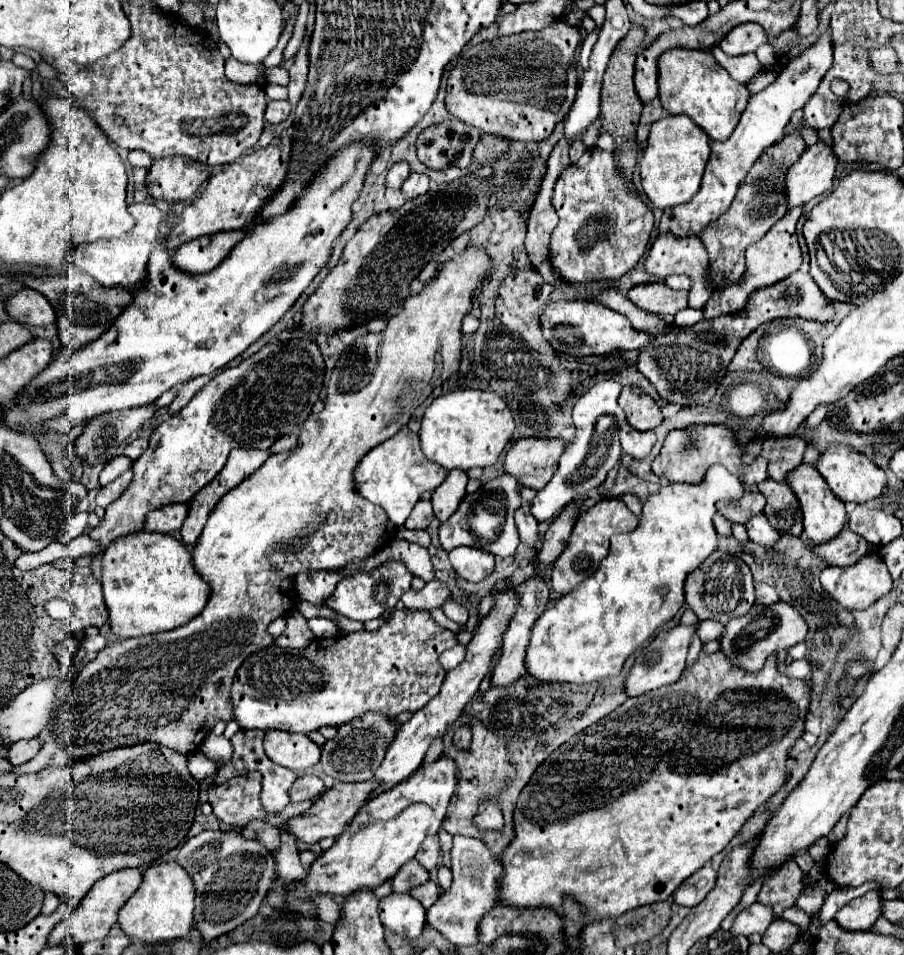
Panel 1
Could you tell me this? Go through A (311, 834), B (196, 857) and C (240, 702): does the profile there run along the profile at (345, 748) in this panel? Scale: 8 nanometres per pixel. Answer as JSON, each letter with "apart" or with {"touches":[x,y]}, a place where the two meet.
{"A":{"touches":[353,781]},"B":"apart","C":{"touches":[364,713]}}

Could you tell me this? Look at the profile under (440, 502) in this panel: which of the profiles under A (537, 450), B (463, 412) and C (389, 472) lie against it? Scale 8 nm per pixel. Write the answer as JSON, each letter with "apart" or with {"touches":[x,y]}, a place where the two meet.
{"A":"apart","B":{"touches":[457,468]},"C":{"touches":[442,483]}}

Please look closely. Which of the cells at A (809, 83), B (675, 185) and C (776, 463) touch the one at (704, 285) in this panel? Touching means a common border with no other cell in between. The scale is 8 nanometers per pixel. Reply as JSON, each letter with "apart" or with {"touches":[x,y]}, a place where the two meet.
{"A":{"touches":[678,238]},"B":"apart","C":"apart"}

